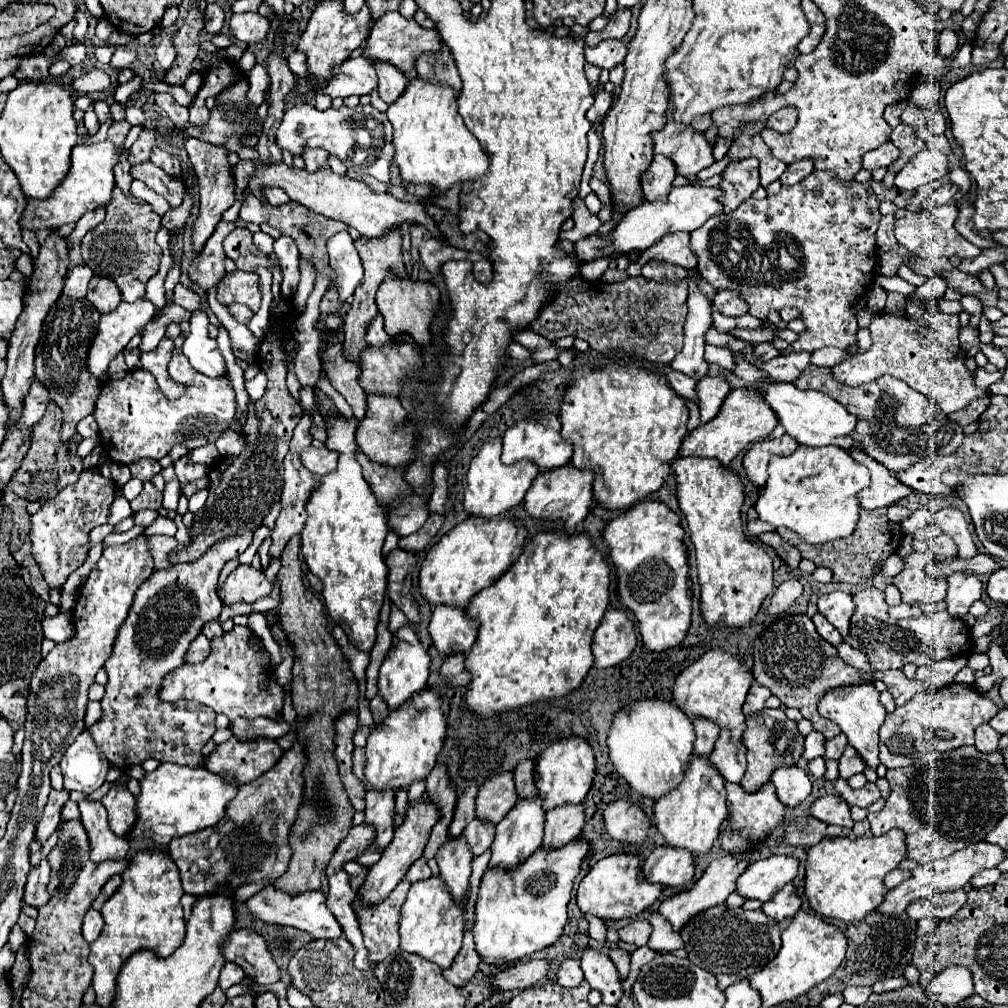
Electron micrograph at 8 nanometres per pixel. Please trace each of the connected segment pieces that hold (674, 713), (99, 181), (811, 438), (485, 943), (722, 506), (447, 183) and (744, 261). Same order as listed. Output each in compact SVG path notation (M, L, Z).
M646 698L636 700L626 710L614 714L606 742L616 772L636 792L658 800L662 794L680 784L692 756L694 738L692 720L680 708L676 708L676 704Z
M104 140L92 146L82 146L76 144L72 148L72 164L68 170L68 176L58 184L58 188L48 196L46 200L38 198L26 198L26 208L20 218L22 228L54 228L54 226L64 226L68 222L78 222L88 210L94 210L98 206L106 206L110 202L112 190L114 190L114 174L112 168L118 162L120 154L130 154L122 146L114 146L112 142Z
M780 382L780 384L756 384L756 388L766 396L766 402L776 412L780 424L784 426L786 434L796 438L804 446L840 446L844 450L858 448L852 432L856 430L856 416L852 416L840 402L832 400L830 396L814 390L798 390L794 384Z
M576 836L572 842L560 848L538 848L524 864L516 868L488 868L482 876L478 900L476 900L476 918L474 918L474 942L476 950L486 962L506 964L524 958L536 950L552 946L566 926L566 906L570 902L570 892L574 878L580 874L582 860L592 852L592 844L584 836Z
M676 458L672 460L672 468L676 474L676 496L680 510L688 520L688 528L692 534L692 544L696 548L696 562L698 562L698 580L702 588L702 618L706 624L726 624L740 628L748 624L760 610L762 600L772 592L772 558L766 550L750 542L742 530L740 510L744 504L744 484L740 482L738 474L726 466L722 466L716 458Z
M408 76L408 86L400 94L396 102L388 108L388 120L394 126L394 148L396 148L396 164L400 166L402 178L408 184L434 184L438 192L448 190L454 182L476 180L488 168L488 156L480 148L480 142L468 132L462 116L458 114L458 96L460 90L454 90L448 84L434 84L428 80L420 80L418 76Z
M814 170L810 176L806 176L800 184L796 186L782 186L780 194L772 196L772 198L764 198L764 200L744 200L734 212L730 214L716 214L712 218L708 218L700 228L692 230L690 232L690 244L692 244L692 250L698 254L698 270L700 274L716 288L716 290L736 290L750 306L750 314L764 320L768 316L770 310L780 310L784 306L794 306L802 312L802 320L806 324L806 332L800 334L800 338L788 346L786 352L800 352L800 350L806 350L806 352L814 352L822 346L836 346L836 348L848 348L850 344L856 342L856 332L858 332L858 324L856 324L856 318L852 314L852 304L856 302L858 296L862 296L870 284L872 284L872 272L874 272L874 266L876 266L876 258L874 258L874 246L876 246L876 228L878 228L878 222L880 222L880 202L882 200L894 200L898 190L896 188L888 188L888 180L893 180L894 177L888 177L888 174L894 174L887 171L883 182L876 182L876 180L868 180L868 182L856 182L856 180L838 180L834 176L834 172L824 172L824 170Z

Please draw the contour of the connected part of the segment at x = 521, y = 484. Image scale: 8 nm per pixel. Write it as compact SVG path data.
M494 438L490 442L486 442L480 448L480 452L472 458L468 476L466 476L468 484L466 484L466 492L464 492L464 508L468 514L490 518L490 516L498 516L498 514L510 510L512 506L516 506L524 500L526 490L530 488L532 480L540 472L536 468L536 464L532 464L530 460L518 460L518 462L506 466L500 460L500 452L502 452L502 438Z

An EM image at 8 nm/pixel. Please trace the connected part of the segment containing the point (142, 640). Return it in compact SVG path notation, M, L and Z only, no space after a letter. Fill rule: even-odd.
M250 530L226 536L224 540L208 548L206 554L202 554L198 560L188 562L188 564L174 564L166 570L154 570L152 576L146 578L138 586L134 604L124 624L118 628L112 654L104 664L104 670L108 674L106 694L102 698L104 714L94 726L88 728L98 748L104 752L104 756L112 764L112 768L124 770L134 764L142 764L146 758L156 758L160 762L174 762L174 764L184 764L184 766L200 766L204 762L200 750L216 732L216 712L196 702L176 702L176 704L162 702L158 698L158 688L160 688L162 678L184 662L184 652L188 650L190 640L200 634L200 628L204 626L204 622L218 620L220 610L222 610L220 598L216 596L218 574L228 560L238 558L250 544L252 544Z

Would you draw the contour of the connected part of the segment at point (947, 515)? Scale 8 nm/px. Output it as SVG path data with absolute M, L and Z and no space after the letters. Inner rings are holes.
M944 508L944 510L936 512L936 524L942 528L942 532L946 532L948 536L954 538L954 542L958 544L960 558L974 558L978 554L974 540L972 540L972 534L968 530L966 518L960 510Z

